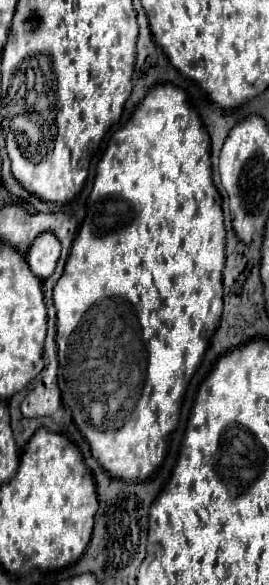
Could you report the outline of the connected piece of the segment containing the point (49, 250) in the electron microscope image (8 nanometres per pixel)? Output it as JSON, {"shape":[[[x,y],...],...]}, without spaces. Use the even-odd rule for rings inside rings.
{"shape":[[[44,232],[36,238],[36,242],[32,242],[30,250],[28,250],[28,264],[30,264],[30,270],[40,278],[40,280],[46,280],[48,276],[52,276],[54,268],[56,268],[56,262],[60,258],[60,240],[50,234],[50,232]]]}

